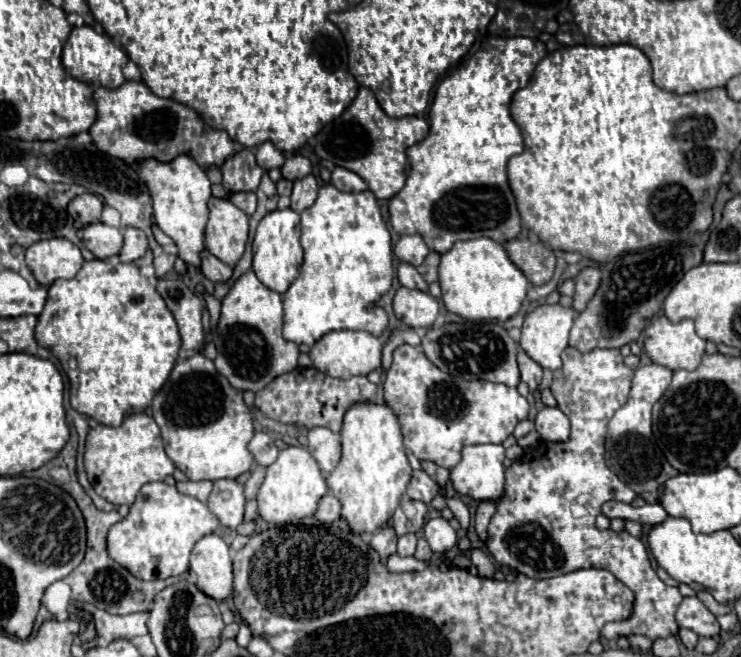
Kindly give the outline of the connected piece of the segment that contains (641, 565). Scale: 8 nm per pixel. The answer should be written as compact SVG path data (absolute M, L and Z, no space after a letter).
M566 347L562 361L564 367L554 371L550 389L562 413L570 417L570 439L562 443L542 441L540 447L526 451L524 457L508 467L506 493L494 501L496 513L488 525L486 547L500 565L536 579L548 579L590 567L606 569L616 575L634 591L636 601L630 619L604 625L602 637L606 639L644 635L654 641L676 635L676 609L684 597L678 589L660 581L652 569L646 545L626 531L600 531L594 525L602 503L617 500L630 504L636 497L636 493L632 493L632 489L606 467L604 459L606 425L616 409L628 399L634 369L624 365L618 349L594 349L582 353L574 347Z

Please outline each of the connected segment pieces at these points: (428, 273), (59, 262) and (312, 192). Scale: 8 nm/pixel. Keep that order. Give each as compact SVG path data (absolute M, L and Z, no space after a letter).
M432 251L432 253L424 259L424 263L418 267L420 275L424 277L424 281L426 281L428 285L434 283L434 281L438 281L438 263L440 263L440 255L438 255L436 251Z
M62 237L38 241L26 249L26 265L44 287L50 287L56 279L74 279L82 263L80 249Z
M306 175L302 179L294 181L294 189L292 189L292 209L296 213L302 213L306 207L310 207L316 201L318 195L318 183L314 175Z

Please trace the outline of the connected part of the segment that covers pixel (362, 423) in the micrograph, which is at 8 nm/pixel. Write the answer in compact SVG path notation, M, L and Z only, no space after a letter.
M354 403L342 425L342 459L326 477L330 491L342 503L342 517L356 533L374 533L392 517L400 495L412 477L412 467L404 451L402 423L386 403Z

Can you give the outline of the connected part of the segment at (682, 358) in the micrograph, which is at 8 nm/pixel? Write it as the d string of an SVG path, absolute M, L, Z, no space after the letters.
M660 315L644 329L646 355L672 371L696 369L704 357L704 347L706 341L696 335L694 321L690 319L672 323L668 317Z

